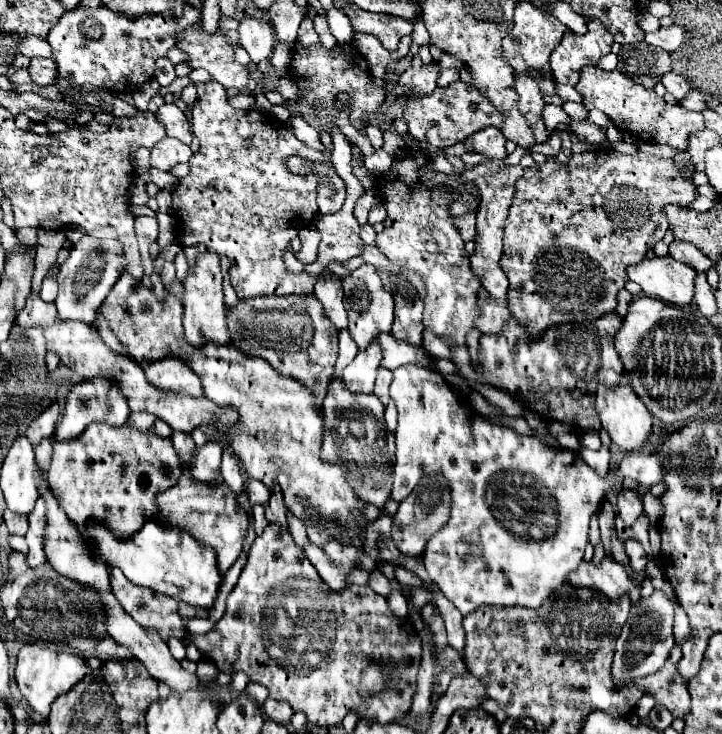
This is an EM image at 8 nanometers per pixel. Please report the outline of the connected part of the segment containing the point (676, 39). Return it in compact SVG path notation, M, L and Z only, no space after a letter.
M673 24L668 27L661 27L659 31L655 33L647 33L645 35L645 41L649 45L655 45L655 47L663 47L665 51L673 53L675 49L681 47L685 39L686 31L683 27L677 24Z

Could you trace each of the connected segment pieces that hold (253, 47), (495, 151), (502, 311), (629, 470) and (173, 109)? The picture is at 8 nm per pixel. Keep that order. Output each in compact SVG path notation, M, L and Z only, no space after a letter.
M257 17L241 19L239 43L249 53L253 63L259 63L261 59L269 59L273 53L273 45L275 45L271 23L257 19Z
M485 127L477 133L473 133L471 137L467 137L465 145L469 151L485 153L489 159L505 159L507 157L505 137L503 137L501 129L497 129L497 127Z
M489 301L477 315L477 321L475 321L475 329L479 329L481 333L499 333L501 327L509 321L511 313L507 307L501 307L501 305L495 305L493 301Z
M627 453L625 455L625 477L631 477L645 485L661 483L661 475L663 475L661 461L663 459L659 453L653 453L653 455Z
M163 105L155 113L157 121L165 127L165 133L169 137L177 137L183 143L191 143L191 129L189 129L189 119L187 115L177 107L177 105Z

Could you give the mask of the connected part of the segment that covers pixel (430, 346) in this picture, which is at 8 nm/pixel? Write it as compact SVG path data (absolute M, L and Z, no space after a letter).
M423 331L423 347L429 355L437 357L437 359L449 359L451 357L451 349L431 331Z

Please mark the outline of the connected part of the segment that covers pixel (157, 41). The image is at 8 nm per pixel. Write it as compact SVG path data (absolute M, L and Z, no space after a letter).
M77 7L61 15L57 25L49 31L47 43L53 49L53 59L59 67L59 75L75 85L91 83L105 87L107 91L125 91L135 85L143 85L153 77L155 61L165 57L175 45L177 27L187 27L201 21L201 11L187 7L179 21L171 19L171 13L145 15L137 19L121 17L107 7L87 9Z

